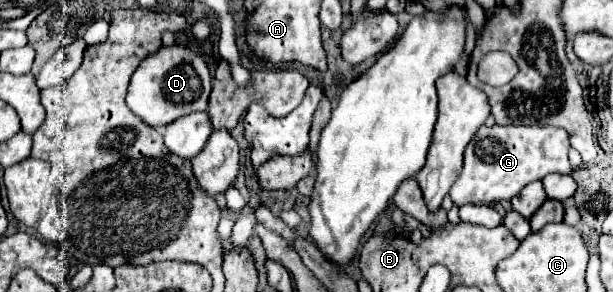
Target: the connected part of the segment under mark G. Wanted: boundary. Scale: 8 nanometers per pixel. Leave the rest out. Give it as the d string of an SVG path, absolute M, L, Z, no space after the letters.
M510 124L506 126L482 126L470 140L464 152L464 166L460 178L450 188L454 204L490 204L510 200L526 184L542 180L550 172L570 174L568 162L568 134L556 126Z

